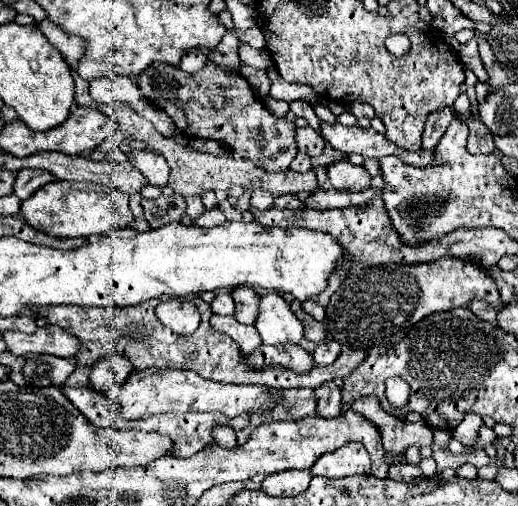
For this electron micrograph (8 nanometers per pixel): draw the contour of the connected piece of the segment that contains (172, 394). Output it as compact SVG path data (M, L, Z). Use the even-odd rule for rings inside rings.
M152 370L152 372L132 372L118 388L118 404L122 406L122 416L128 420L140 420L154 414L184 414L184 412L222 412L228 418L236 418L242 412L260 412L276 406L280 400L280 390L266 386L236 386L220 384L198 376L192 370Z

